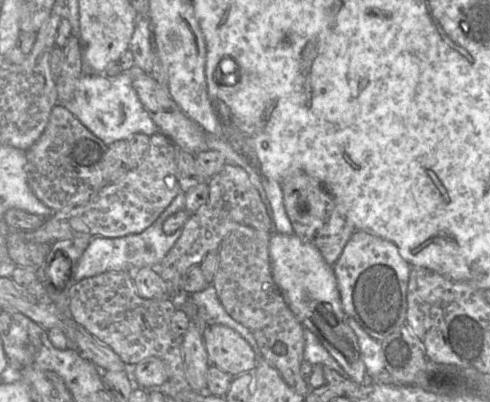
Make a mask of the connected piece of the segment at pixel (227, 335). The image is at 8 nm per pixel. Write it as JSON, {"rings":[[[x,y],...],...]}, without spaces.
{"rings":[[[210,324],[203,330],[202,338],[211,365],[233,377],[254,372],[257,355],[235,330],[221,324]]]}

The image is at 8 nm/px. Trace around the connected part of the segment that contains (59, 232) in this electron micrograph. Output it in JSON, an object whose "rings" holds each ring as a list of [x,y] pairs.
{"rings":[[[156,132],[150,137],[149,148],[141,163],[125,177],[108,183],[88,203],[55,212],[38,229],[24,232],[23,238],[35,243],[54,243],[69,239],[76,233],[107,238],[139,234],[157,220],[180,192],[175,144],[163,133]]]}

